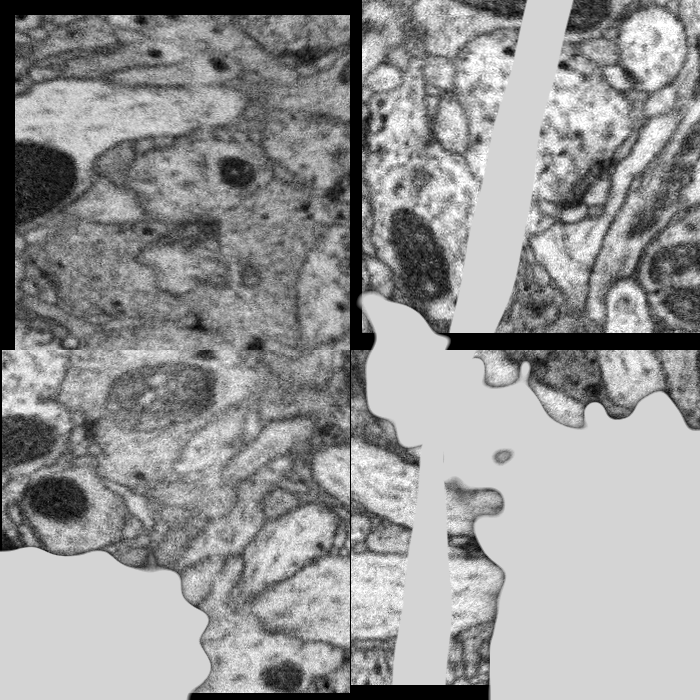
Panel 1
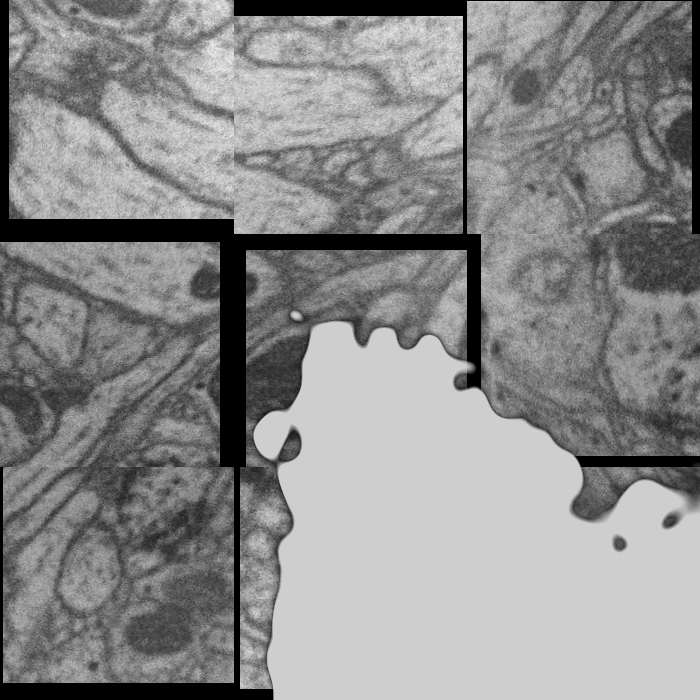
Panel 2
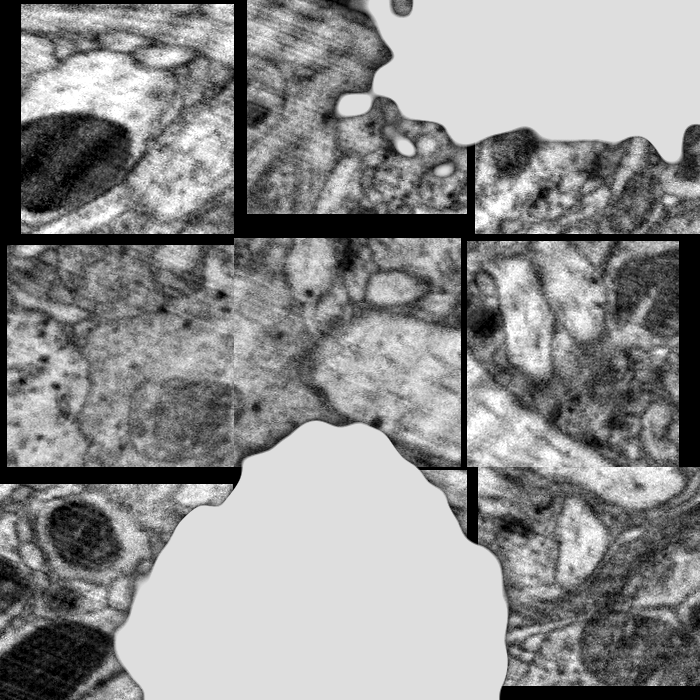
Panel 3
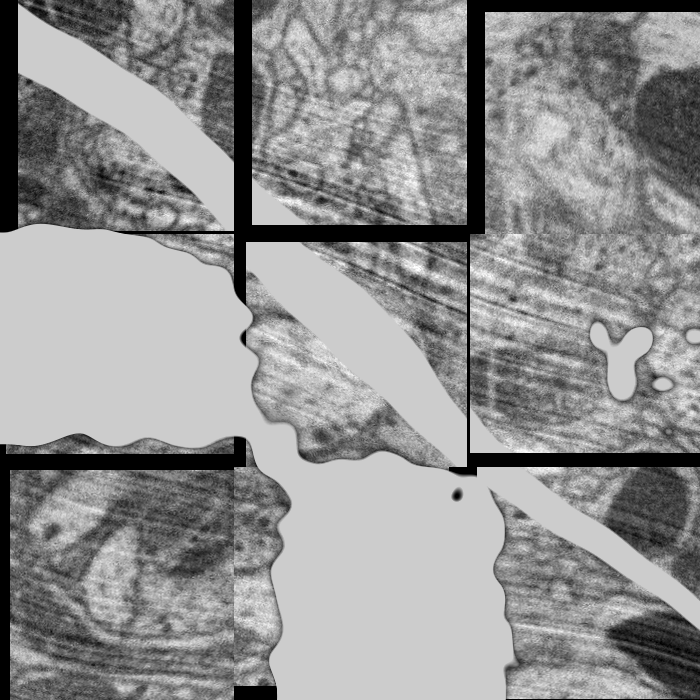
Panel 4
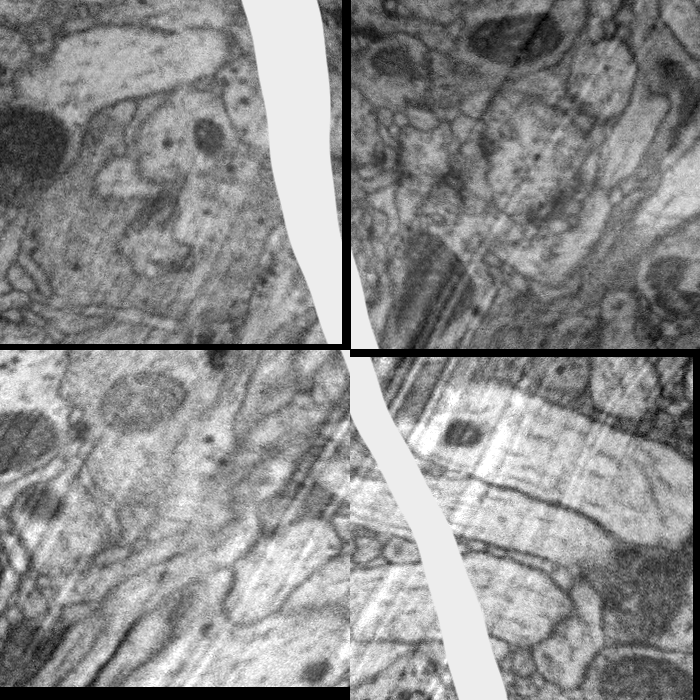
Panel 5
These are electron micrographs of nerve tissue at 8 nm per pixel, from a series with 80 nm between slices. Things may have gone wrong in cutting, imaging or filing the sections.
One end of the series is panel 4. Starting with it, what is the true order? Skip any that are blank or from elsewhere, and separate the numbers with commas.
4, 3, 1, 5, 2

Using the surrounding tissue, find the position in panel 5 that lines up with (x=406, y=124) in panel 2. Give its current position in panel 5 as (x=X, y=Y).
(x=324, y=570)

